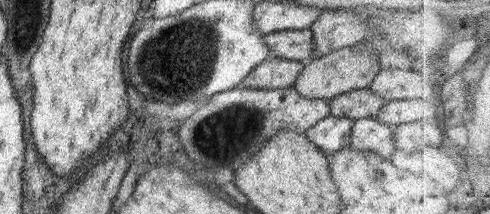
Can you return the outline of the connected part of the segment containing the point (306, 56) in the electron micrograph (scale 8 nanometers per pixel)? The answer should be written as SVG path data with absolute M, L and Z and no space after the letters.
M310 28L267 33L264 42L270 48L270 57L301 62L313 59L314 36Z

